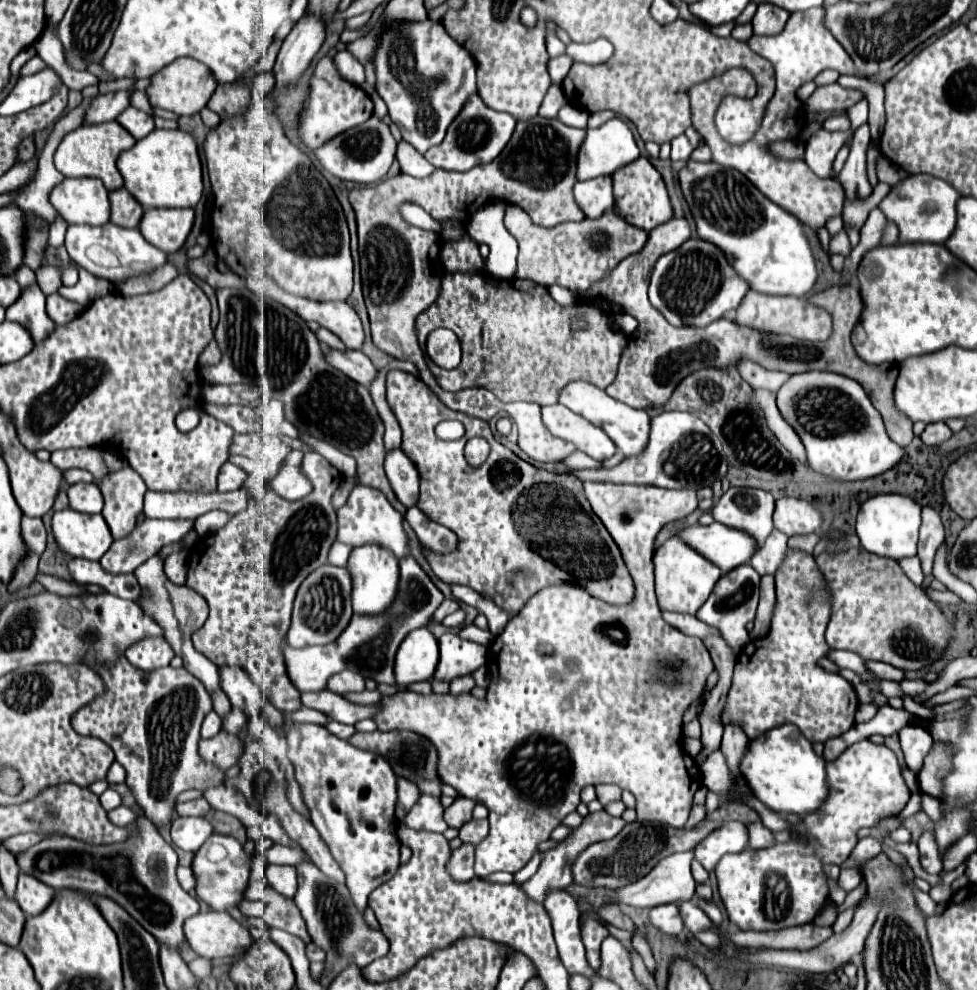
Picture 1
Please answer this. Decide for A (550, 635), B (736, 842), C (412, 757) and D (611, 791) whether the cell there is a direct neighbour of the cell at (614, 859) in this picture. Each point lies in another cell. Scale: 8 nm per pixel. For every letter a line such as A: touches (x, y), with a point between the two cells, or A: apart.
A: touches (661, 822)
B: touches (717, 827)
C: apart
D: apart

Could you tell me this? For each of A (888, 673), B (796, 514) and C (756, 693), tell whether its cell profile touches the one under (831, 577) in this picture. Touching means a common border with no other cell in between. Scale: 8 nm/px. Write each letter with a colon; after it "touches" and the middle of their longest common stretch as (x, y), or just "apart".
A: touches (886, 663)
B: apart
C: touches (828, 602)

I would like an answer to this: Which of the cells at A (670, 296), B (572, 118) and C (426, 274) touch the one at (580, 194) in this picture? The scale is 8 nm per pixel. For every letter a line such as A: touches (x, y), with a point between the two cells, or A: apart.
A: apart
B: apart
C: touches (576, 203)

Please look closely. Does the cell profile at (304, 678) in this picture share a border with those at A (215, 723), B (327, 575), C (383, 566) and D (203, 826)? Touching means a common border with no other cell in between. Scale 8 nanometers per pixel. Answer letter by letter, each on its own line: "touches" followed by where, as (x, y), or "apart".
A: apart
B: touches (316, 645)
C: touches (393, 599)
D: apart

